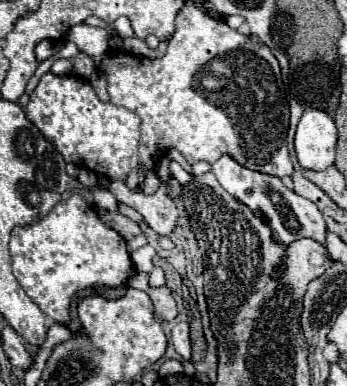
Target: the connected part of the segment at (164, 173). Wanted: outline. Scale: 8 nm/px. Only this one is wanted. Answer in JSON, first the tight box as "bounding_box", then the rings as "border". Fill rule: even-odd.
{"bounding_box":[100,156,178,236],"border":[[[162,156],[156,164],[156,174],[160,178],[160,188],[156,194],[146,196],[146,194],[138,194],[126,188],[124,182],[110,182],[110,184],[100,184],[102,188],[110,190],[116,200],[122,204],[128,204],[132,208],[136,208],[144,220],[150,224],[150,228],[162,236],[168,236],[174,228],[176,228],[176,220],[178,220],[178,208],[176,202],[168,198],[166,194],[166,182],[170,176],[170,168],[168,168],[168,156]]]}

